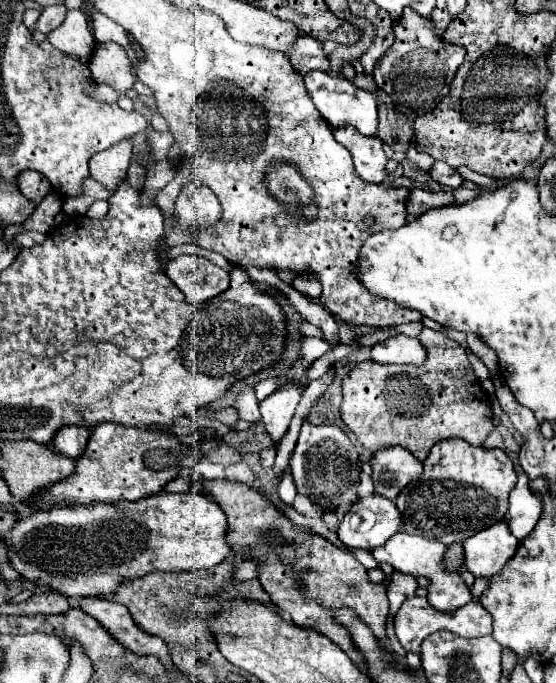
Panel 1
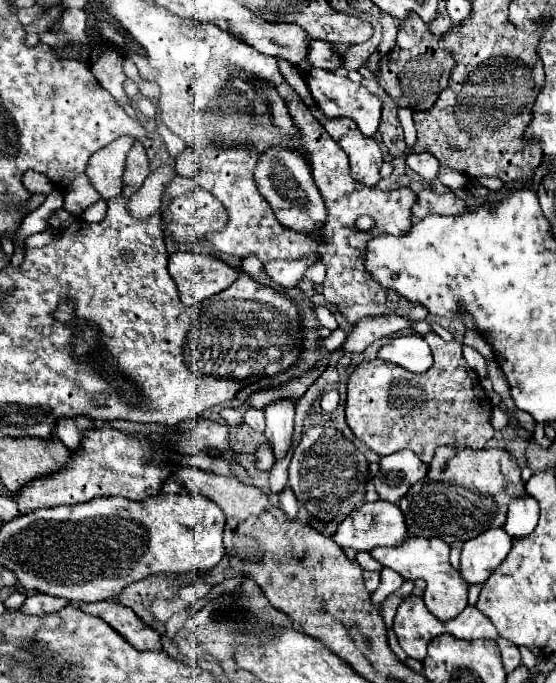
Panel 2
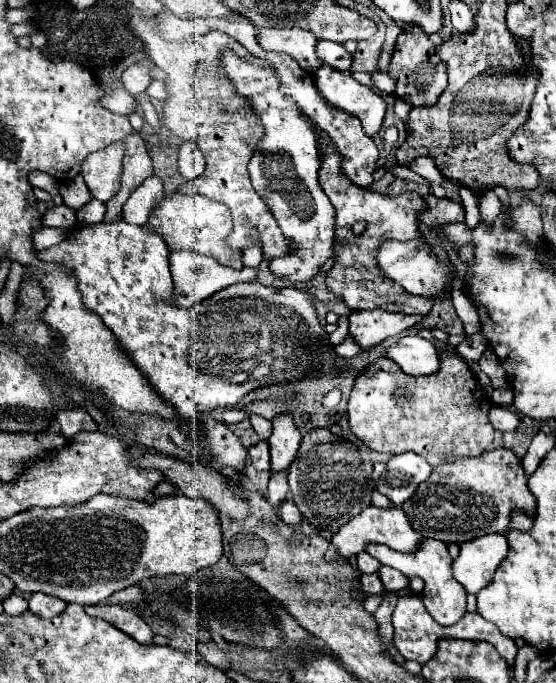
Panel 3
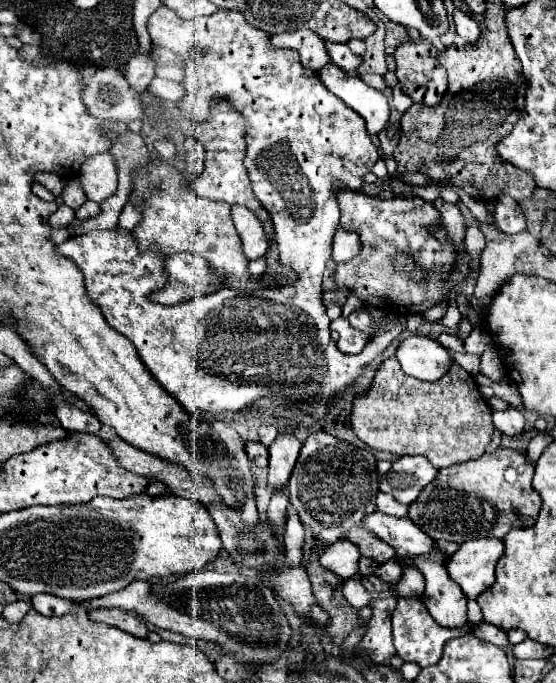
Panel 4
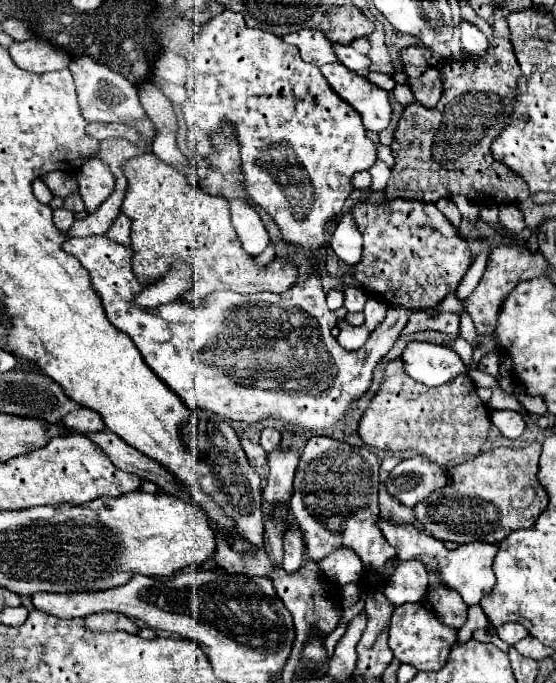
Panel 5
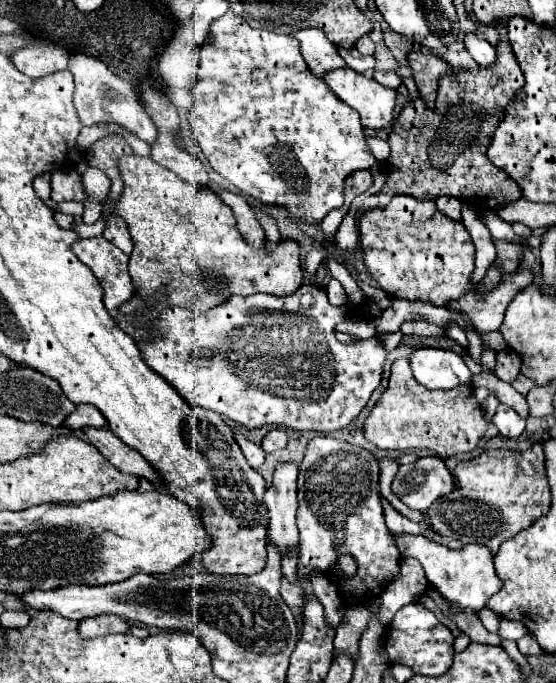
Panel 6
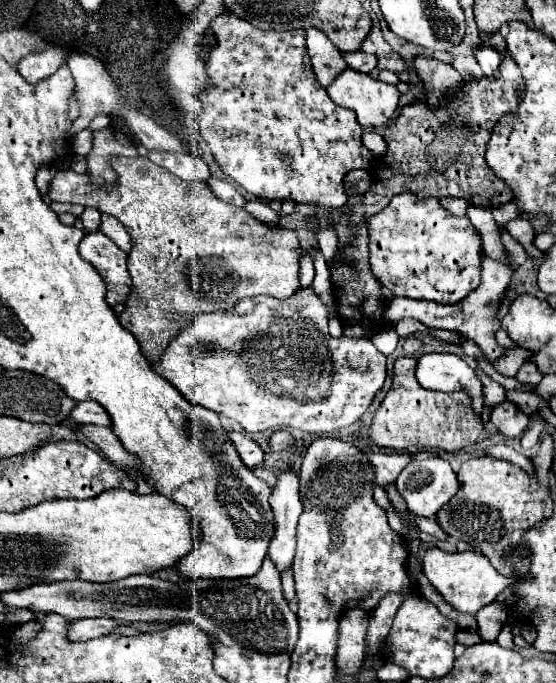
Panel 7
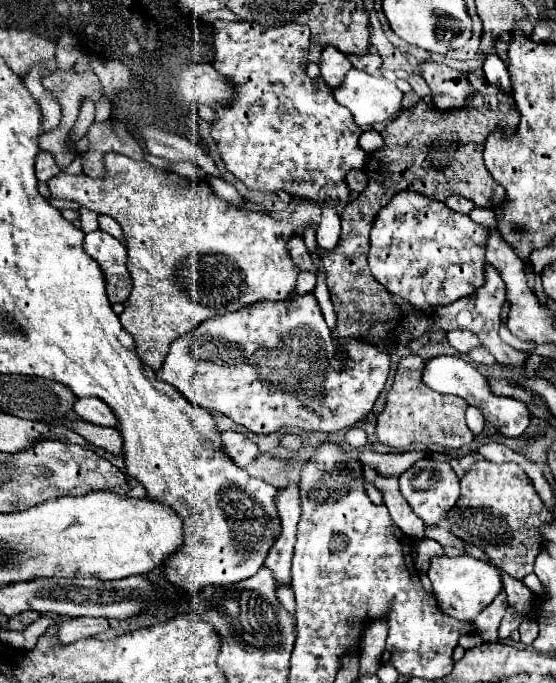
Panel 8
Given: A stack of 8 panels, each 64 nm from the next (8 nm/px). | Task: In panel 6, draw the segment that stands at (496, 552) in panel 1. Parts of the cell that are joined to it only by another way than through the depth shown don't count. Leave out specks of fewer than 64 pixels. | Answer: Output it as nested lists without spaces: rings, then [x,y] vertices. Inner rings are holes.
[[[392,534],[392,538],[402,558],[408,558],[408,556],[416,558],[422,564],[428,582],[436,586],[438,592],[446,600],[462,606],[464,610],[484,608],[486,600],[502,588],[502,582],[494,572],[494,562],[492,562],[494,554],[482,544],[466,544],[458,550],[450,550],[444,544],[438,544],[420,534],[418,536],[416,534]]]

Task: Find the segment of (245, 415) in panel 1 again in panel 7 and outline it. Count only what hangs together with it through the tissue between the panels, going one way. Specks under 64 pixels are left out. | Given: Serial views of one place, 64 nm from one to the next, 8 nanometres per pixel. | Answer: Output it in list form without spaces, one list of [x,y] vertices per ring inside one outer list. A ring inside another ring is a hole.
[[[278,430],[278,432],[272,432],[270,438],[268,438],[268,448],[272,452],[280,452],[280,450],[286,450],[288,446],[292,446],[292,434],[286,432],[286,430]]]

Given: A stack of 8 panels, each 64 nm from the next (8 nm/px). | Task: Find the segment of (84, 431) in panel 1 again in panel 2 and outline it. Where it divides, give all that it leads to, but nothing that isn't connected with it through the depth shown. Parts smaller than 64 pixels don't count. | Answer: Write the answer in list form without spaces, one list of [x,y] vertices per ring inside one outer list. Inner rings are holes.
[[[84,416],[64,418],[64,420],[58,420],[58,424],[56,424],[56,438],[62,444],[66,444],[66,448],[70,452],[76,452],[82,444],[82,432],[92,430],[92,428],[94,428],[94,422],[86,420]]]

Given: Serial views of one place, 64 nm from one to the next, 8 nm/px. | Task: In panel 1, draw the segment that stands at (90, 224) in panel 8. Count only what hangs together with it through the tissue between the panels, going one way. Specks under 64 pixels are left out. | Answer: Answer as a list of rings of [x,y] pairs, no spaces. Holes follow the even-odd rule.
[[[122,140],[120,144],[96,152],[90,158],[90,176],[104,184],[108,190],[116,190],[120,182],[126,180],[126,172],[132,158],[132,142]]]

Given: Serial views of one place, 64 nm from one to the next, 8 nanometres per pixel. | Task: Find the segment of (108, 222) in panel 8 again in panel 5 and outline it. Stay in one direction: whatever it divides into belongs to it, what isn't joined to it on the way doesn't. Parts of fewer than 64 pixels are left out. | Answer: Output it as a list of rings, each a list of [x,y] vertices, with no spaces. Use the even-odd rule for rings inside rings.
[[[118,214],[116,222],[112,224],[112,228],[106,232],[106,236],[114,242],[120,244],[128,244],[130,242],[130,226],[132,226],[132,218],[126,214]]]

